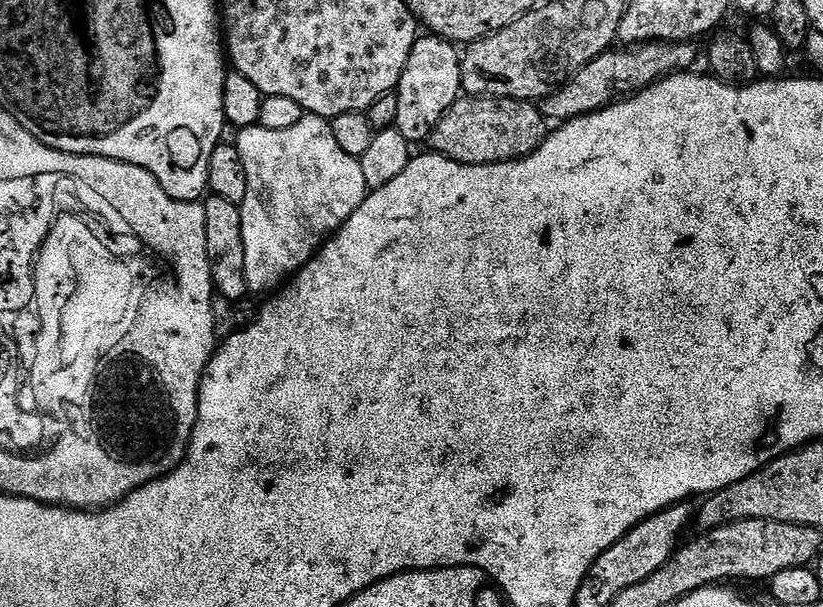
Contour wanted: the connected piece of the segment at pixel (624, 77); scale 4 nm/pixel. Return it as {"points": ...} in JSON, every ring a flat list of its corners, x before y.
{"points":[[647,43,641,48,632,48,629,52,601,52,596,59,576,71,576,75,569,78,565,84,539,101,541,118,552,124,551,126,564,126,569,120,591,117,592,113,607,110,612,104,623,101,629,94,639,94,644,88,655,86,659,80,687,73,684,71,696,60,695,43]]}

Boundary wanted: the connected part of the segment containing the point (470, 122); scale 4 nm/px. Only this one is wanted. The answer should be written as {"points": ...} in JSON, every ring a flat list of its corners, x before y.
{"points":[[449,107,442,119,435,125,430,140,448,151,448,156,460,166,500,166,517,155,520,132,516,120,508,112,496,108]]}

